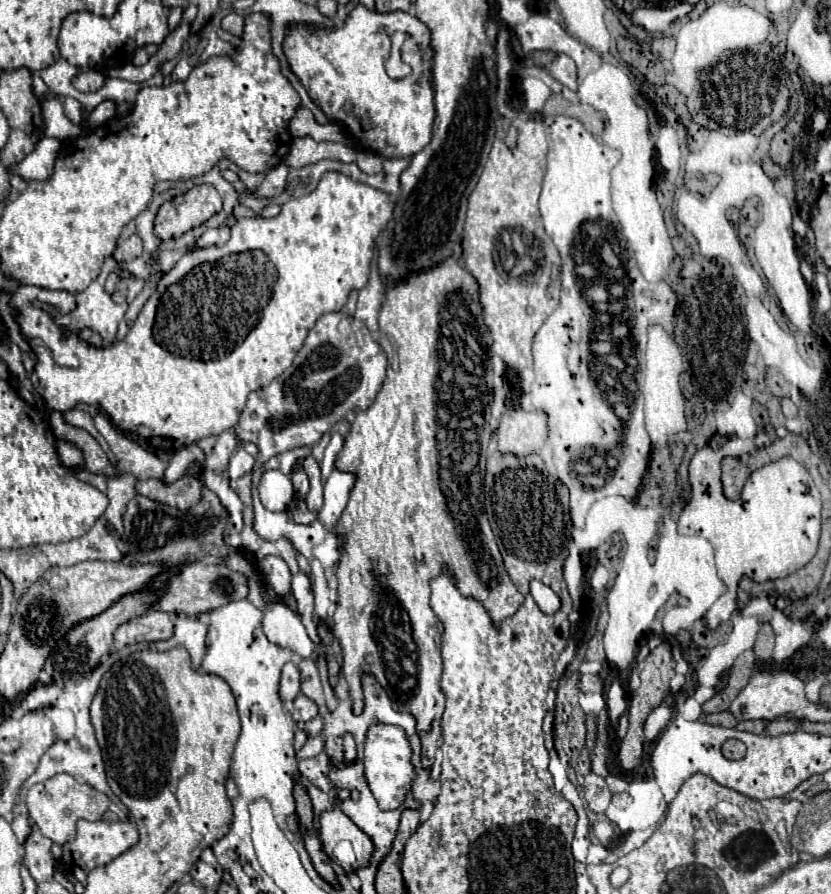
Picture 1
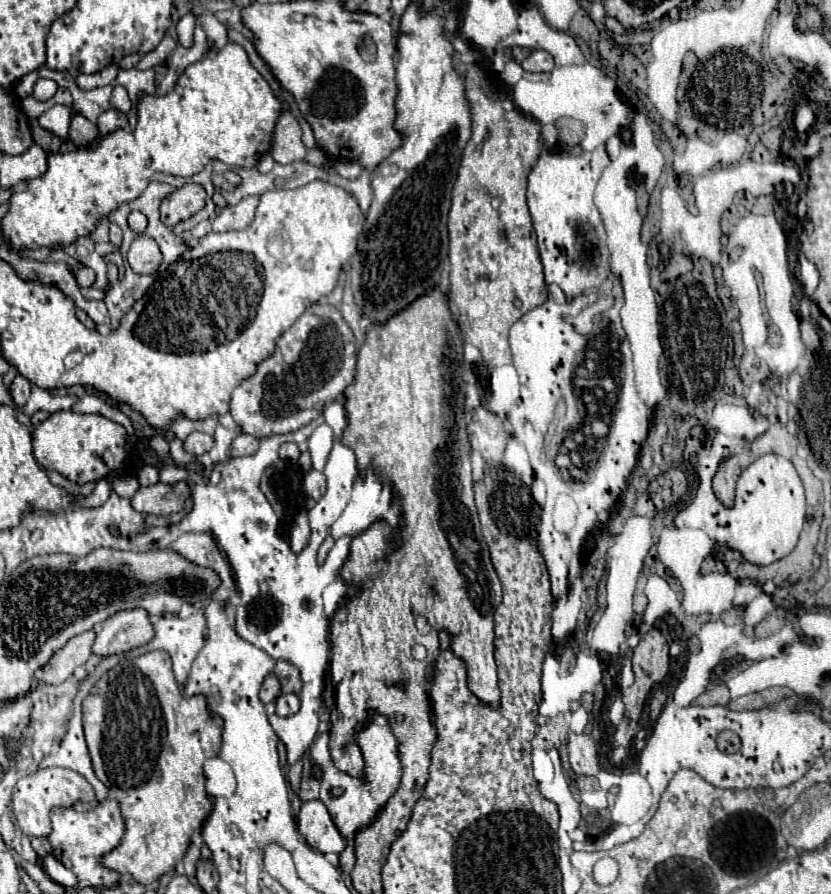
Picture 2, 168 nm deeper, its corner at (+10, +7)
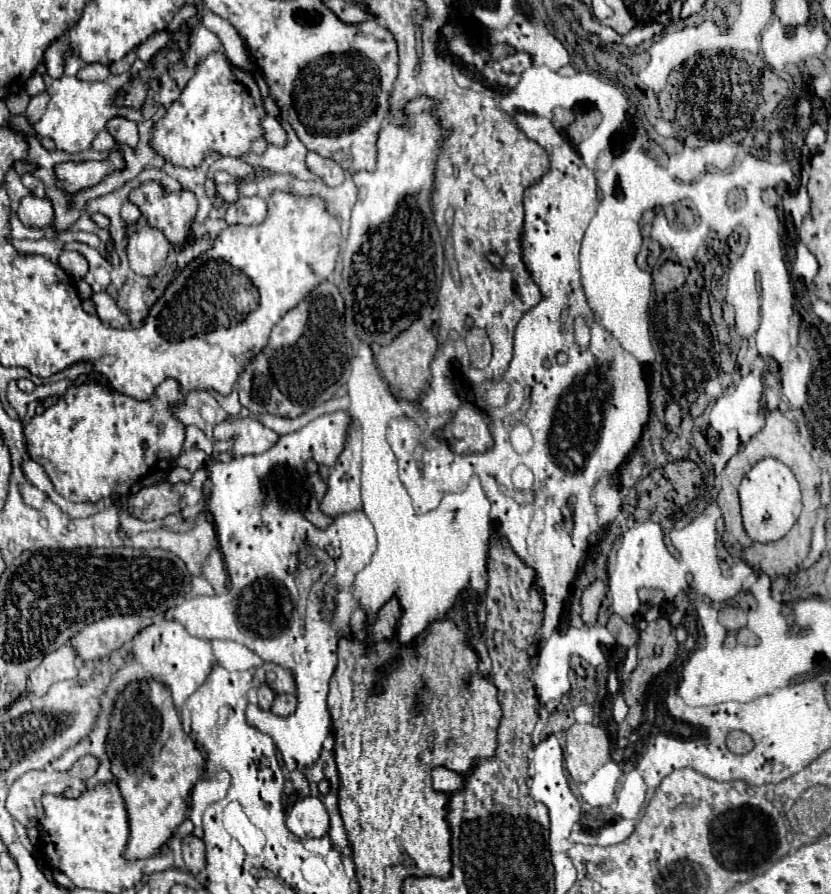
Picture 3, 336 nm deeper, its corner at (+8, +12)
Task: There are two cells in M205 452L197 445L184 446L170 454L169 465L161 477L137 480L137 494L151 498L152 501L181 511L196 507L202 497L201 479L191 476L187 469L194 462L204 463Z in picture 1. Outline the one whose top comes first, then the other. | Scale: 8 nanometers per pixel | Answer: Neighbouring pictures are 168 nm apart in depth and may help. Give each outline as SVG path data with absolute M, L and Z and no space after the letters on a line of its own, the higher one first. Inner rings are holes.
M197 443L178 449L176 453L170 454L169 465L163 474L161 474L162 482L176 482L176 480L187 474L187 469L191 464L194 462L202 464L205 462L205 458L207 458L207 455L199 448Z
M188 473L174 483L162 482L161 477L137 480L137 494L151 498L152 501L181 511L196 507L202 497L203 483L196 476Z

